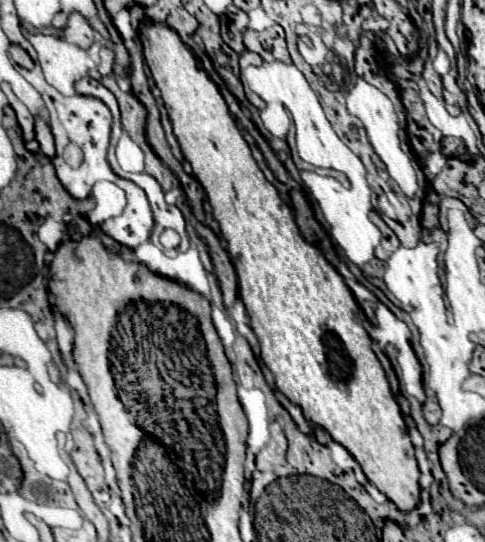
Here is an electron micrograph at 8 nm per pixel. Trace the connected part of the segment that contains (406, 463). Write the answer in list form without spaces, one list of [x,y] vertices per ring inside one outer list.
[[[142,21],[138,31],[144,47],[144,59],[162,93],[174,135],[186,161],[192,165],[196,179],[204,187],[212,205],[212,215],[220,223],[222,237],[228,243],[228,251],[238,275],[238,293],[246,305],[250,325],[258,337],[260,357],[274,373],[278,391],[302,407],[308,421],[324,427],[334,441],[344,445],[360,463],[368,481],[388,495],[398,505],[398,509],[412,511],[420,499],[420,471],[414,457],[414,445],[402,419],[402,411],[392,397],[386,373],[372,351],[372,339],[362,327],[362,313],[352,291],[344,283],[342,275],[324,257],[320,247],[308,243],[300,235],[292,209],[260,171],[248,143],[244,141],[234,117],[228,111],[218,85],[202,69],[192,49],[186,47],[178,33],[168,25]]]

